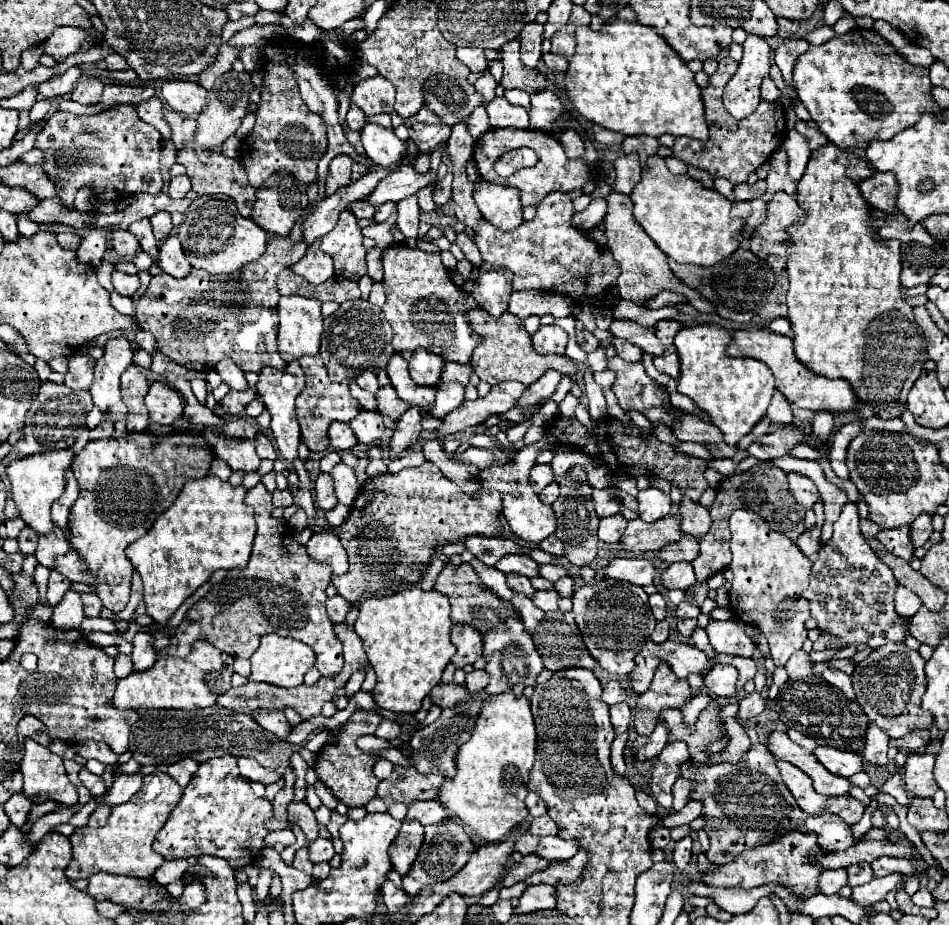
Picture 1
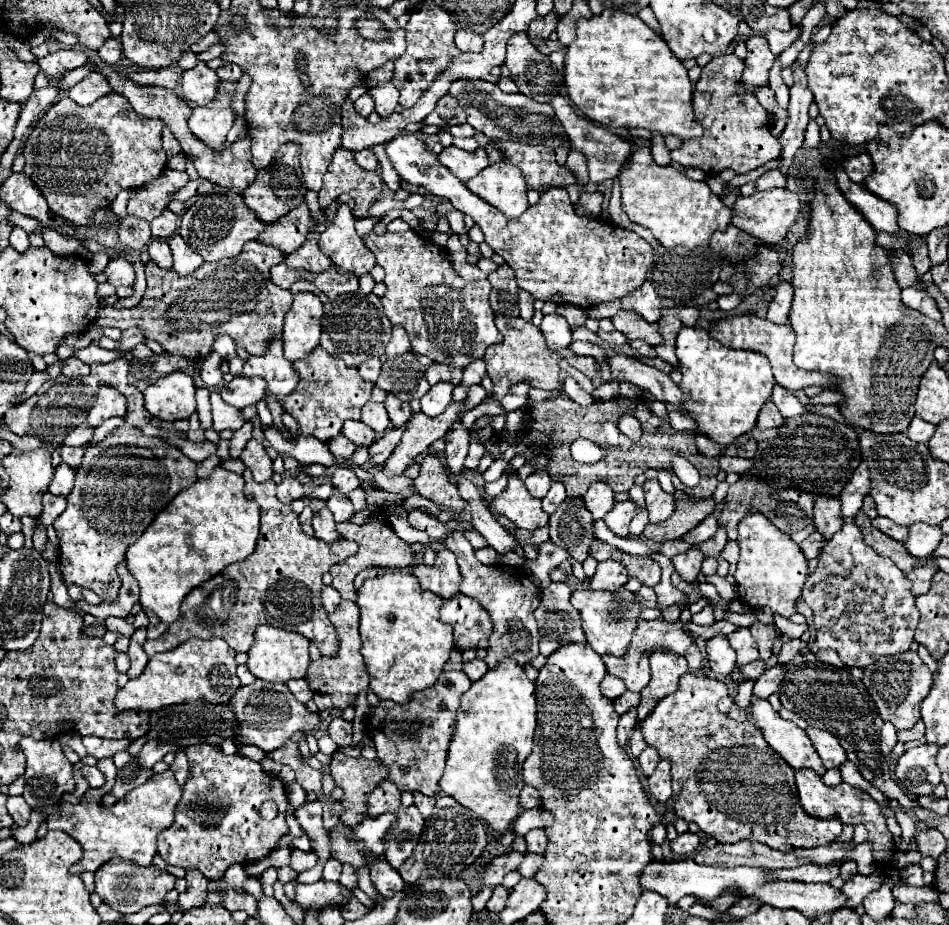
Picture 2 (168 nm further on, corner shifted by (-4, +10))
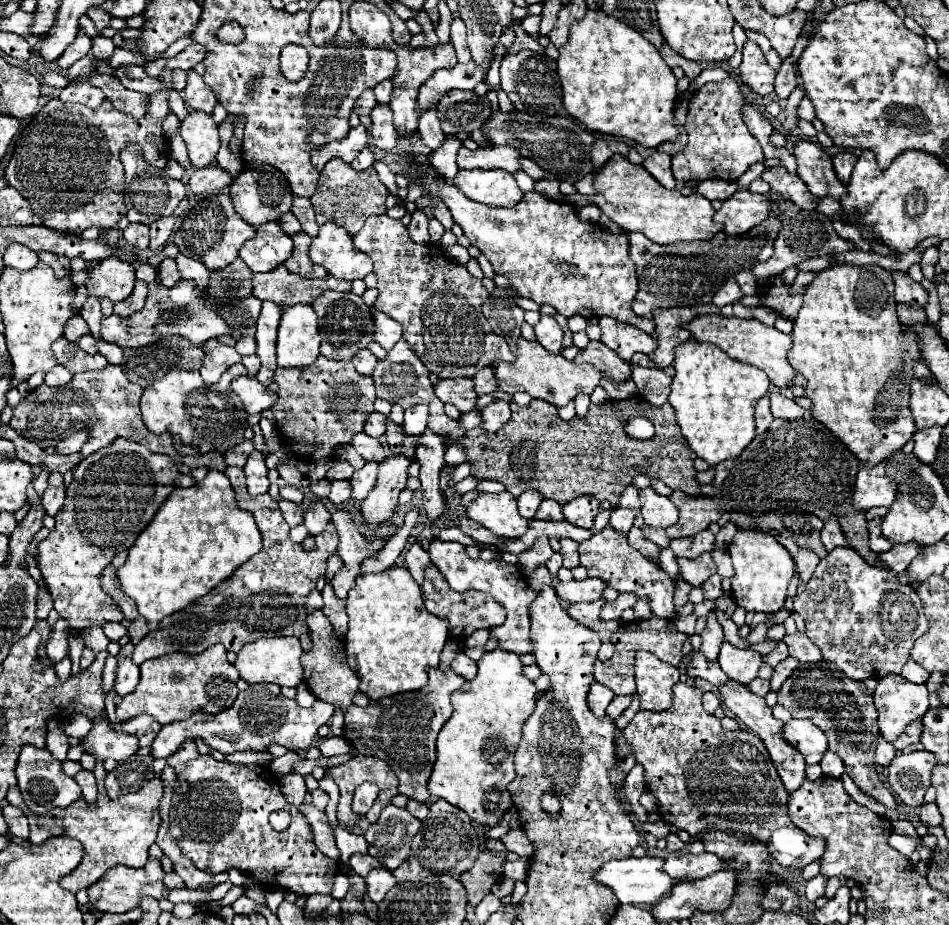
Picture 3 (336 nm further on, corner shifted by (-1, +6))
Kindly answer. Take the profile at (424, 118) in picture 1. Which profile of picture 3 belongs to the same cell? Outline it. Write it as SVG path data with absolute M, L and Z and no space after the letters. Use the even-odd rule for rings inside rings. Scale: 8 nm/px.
M449 90L437 106L437 116L445 134L479 130L489 114L489 98L475 94L475 90Z

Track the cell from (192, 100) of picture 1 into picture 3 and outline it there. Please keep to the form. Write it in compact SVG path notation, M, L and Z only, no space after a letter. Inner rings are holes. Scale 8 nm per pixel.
M195 70L189 72L187 88L183 90L183 98L193 110L201 110L205 114L213 114L213 108L217 102L211 88L203 82L203 76L199 76Z

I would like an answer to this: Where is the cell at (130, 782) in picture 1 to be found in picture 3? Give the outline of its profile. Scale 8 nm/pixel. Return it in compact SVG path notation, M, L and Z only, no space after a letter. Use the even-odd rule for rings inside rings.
M251 684L247 690L239 692L235 704L219 712L215 716L197 712L187 720L173 722L169 726L163 726L157 738L153 740L153 758L167 758L171 756L185 740L201 738L211 748L231 754L237 750L267 750L271 744L281 744L293 752L307 750L317 734L317 728L325 722L329 722L333 714L333 706L317 700L311 708L301 708L295 700L289 700L281 694L281 688L277 684Z

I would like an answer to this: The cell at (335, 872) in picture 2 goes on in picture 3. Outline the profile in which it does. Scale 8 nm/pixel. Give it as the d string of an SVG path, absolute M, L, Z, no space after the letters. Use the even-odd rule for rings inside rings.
M337 874L335 882L333 882L333 892L331 892L331 896L333 896L335 900L343 900L347 892L349 892L349 880L347 880L347 876L345 876L345 874Z

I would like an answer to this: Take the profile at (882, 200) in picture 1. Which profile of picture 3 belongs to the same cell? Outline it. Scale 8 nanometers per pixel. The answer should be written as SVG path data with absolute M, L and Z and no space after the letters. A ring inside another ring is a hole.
M839 152L833 156L833 168L835 168L835 174L841 182L849 182L855 162L857 162L857 156L851 152Z

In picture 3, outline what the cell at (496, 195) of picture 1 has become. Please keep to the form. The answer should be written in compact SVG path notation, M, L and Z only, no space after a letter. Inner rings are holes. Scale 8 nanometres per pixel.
M459 170L451 182L469 200L489 206L515 206L523 192L505 170Z

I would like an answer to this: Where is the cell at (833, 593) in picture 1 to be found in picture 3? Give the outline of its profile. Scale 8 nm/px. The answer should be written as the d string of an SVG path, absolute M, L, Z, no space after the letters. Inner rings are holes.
M835 548L823 558L801 594L795 596L793 610L805 622L805 636L821 650L827 662L833 662L843 674L853 680L883 678L889 674L901 674L901 668L909 660L909 650L915 640L929 630L929 622L923 612L923 604L911 586L899 584L895 574L867 564L853 548Z

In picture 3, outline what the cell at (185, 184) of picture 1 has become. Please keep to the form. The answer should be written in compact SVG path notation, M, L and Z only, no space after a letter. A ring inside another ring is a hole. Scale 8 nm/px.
M125 146L121 152L121 162L125 166L125 206L127 206L127 220L129 222L141 222L141 224L153 224L155 220L173 214L181 198L187 194L183 182L173 180L165 174L165 170L157 170L145 162L137 162L137 156L125 156L131 152L139 152L139 146Z

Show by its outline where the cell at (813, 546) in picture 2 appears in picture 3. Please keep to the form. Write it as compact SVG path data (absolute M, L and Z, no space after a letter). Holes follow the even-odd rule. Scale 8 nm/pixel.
M805 548L805 550L799 550L799 554L797 554L797 558L795 558L795 564L797 564L797 568L799 568L799 578L801 578L801 582L807 584L809 578L813 576L817 564L819 564L819 558L815 556L815 552L811 552L811 550Z

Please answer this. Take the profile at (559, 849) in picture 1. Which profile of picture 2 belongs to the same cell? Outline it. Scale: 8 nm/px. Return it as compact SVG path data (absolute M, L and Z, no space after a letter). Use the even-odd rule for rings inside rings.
M530 830L524 838L526 838L526 844L528 844L528 852L534 852L534 854L544 854L546 852L548 838L546 838L544 830Z

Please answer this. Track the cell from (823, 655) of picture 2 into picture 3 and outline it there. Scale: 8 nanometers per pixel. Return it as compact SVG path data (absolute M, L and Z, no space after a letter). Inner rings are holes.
M797 632L793 636L785 636L783 642L789 648L789 656L795 656L801 662L819 662L819 660L823 660L821 650L817 646L813 646L809 642L809 638L801 632Z

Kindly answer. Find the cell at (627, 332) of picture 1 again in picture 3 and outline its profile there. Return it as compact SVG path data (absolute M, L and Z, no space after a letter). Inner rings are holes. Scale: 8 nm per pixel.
M609 316L599 318L599 326L601 326L601 342L609 346L613 352L617 352L617 356L621 356L621 360L625 362L629 362L635 352L651 354L657 348L655 340L649 334L615 318Z

